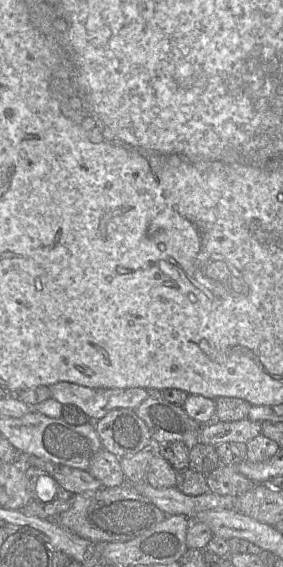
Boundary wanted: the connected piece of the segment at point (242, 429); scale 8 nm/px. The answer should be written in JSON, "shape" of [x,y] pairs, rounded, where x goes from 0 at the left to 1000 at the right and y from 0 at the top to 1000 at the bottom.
{"shape":[[[855,739],[816,744],[749,741],[714,751],[703,781],[770,785],[792,780],[852,780],[873,783],[922,765],[922,744]]]}

